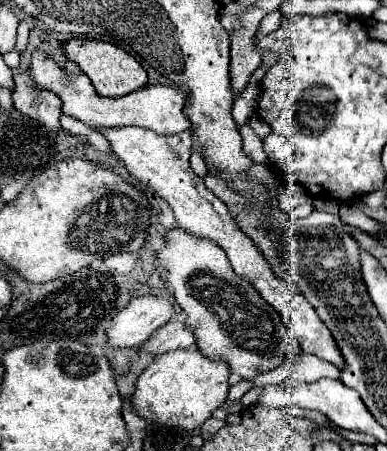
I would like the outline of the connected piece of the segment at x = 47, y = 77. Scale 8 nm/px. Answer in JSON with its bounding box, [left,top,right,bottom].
[30,50,190,136]

